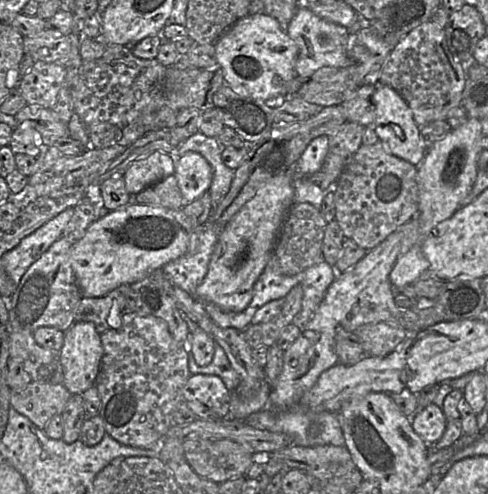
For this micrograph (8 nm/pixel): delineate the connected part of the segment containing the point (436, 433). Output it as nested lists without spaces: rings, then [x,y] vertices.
[[[432,403],[411,416],[411,425],[415,433],[429,446],[440,440],[446,429],[447,419],[442,409]]]

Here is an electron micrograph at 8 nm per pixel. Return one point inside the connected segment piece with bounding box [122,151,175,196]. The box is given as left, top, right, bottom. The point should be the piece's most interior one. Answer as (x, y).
(143, 172)

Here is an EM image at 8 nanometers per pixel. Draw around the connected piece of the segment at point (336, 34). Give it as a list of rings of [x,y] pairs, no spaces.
[[[302,4],[290,21],[286,34],[299,48],[295,63],[297,76],[311,78],[317,70],[323,67],[342,68],[351,64],[348,56],[348,30],[318,17]]]

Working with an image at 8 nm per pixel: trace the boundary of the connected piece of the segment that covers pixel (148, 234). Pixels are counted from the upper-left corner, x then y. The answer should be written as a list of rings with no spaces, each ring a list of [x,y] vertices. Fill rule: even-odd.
[[[132,200],[127,205],[121,208],[109,211],[106,215],[93,221],[86,229],[86,232],[83,235],[83,237],[72,243],[71,246],[70,264],[75,275],[77,286],[81,292],[81,296],[102,297],[108,294],[111,290],[117,289],[121,285],[136,282],[138,280],[145,278],[155,270],[161,270],[161,267],[164,266],[166,263],[184,255],[187,252],[190,235],[193,230],[194,230],[193,224],[191,223],[190,219],[187,217],[187,215],[183,212],[182,209],[169,209],[161,206],[138,204]]]

